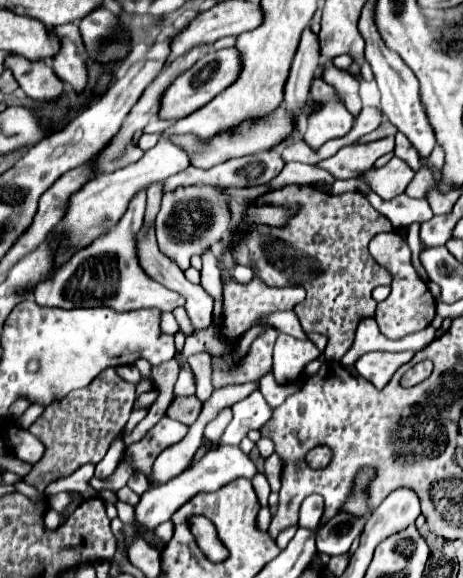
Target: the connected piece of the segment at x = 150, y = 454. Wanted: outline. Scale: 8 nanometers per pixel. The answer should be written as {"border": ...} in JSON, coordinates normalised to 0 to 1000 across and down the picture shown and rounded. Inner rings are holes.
{"border":[[[350,721],[294,770],[276,777],[281,808],[307,822],[315,822],[320,832],[328,832],[328,804],[337,791],[367,770],[397,760],[406,749],[406,735],[376,728],[367,721]]]}

